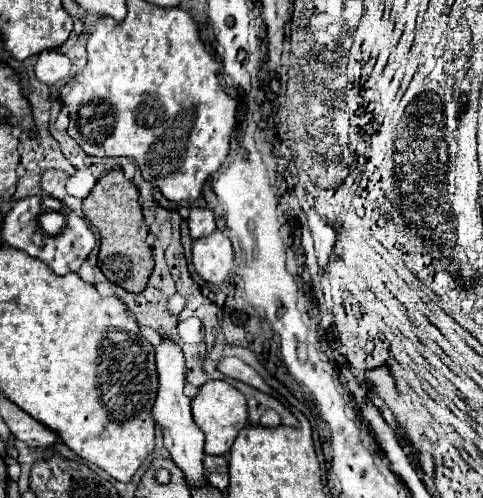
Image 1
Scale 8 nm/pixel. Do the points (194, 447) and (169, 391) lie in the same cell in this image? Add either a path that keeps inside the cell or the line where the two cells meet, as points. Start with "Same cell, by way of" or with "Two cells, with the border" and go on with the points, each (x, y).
Same cell, by way of (191, 444)

